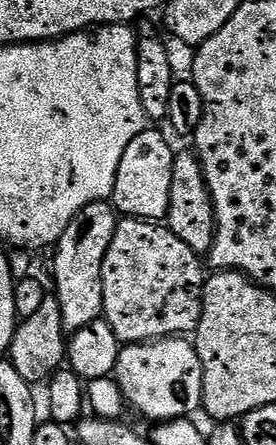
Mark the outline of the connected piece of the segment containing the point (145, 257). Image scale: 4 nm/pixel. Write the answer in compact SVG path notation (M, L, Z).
M122 217L117 224L117 231L111 240L111 248L107 248L107 256L101 265L101 275L103 276L103 304L105 309L103 317L106 322L111 324L115 332L117 341L122 344L131 342L154 342L157 338L171 338L174 336L189 336L196 331L199 320L201 319L201 294L205 290L205 279L207 277L206 267L201 267L202 259L179 236L175 236L168 228L168 225L155 222L144 222L142 218Z

